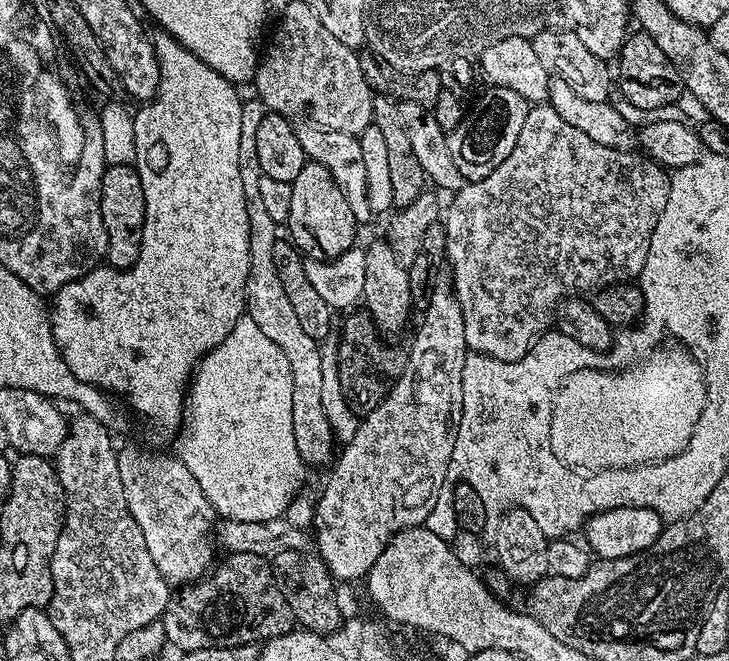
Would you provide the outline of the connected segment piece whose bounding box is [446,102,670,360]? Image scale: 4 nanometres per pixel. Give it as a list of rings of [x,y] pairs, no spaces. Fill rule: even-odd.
[[[540,102],[529,107],[526,122],[522,122],[522,134],[518,134],[518,142],[514,142],[514,150],[506,154],[502,166],[486,174],[486,178],[465,183],[456,189],[451,197],[452,205],[446,208],[446,257],[452,263],[452,289],[456,291],[458,306],[462,308],[466,342],[473,353],[491,356],[493,360],[520,360],[549,331],[550,327],[544,323],[544,312],[540,312],[540,309],[546,309],[548,304],[552,304],[552,296],[560,296],[564,288],[576,288],[576,284],[584,284],[584,280],[592,280],[592,284],[596,284],[596,276],[604,276],[604,272],[617,272],[621,278],[639,277],[642,266],[646,266],[654,226],[658,226],[658,218],[662,218],[662,210],[666,210],[670,176],[656,161],[649,160],[643,154],[635,156],[634,153],[632,150],[611,148],[602,142],[594,142],[590,134],[582,134],[582,130],[564,121],[551,104]]]

